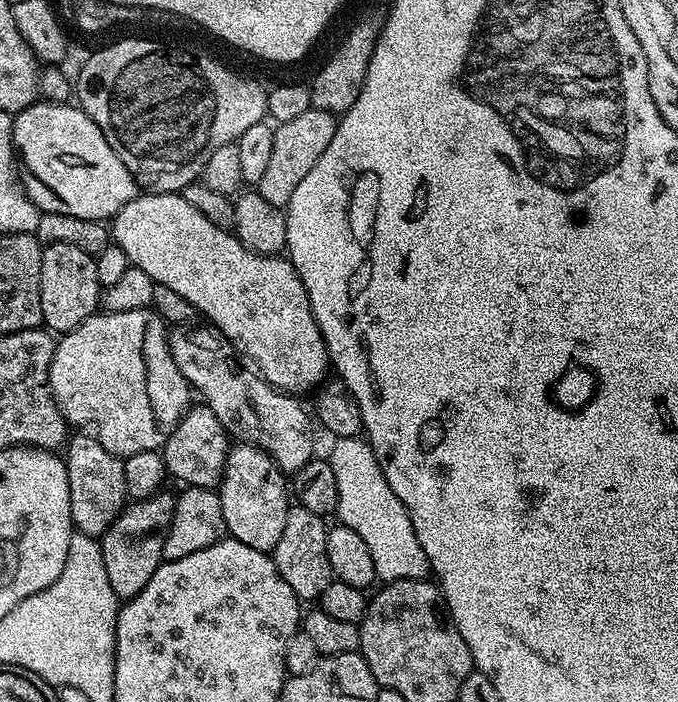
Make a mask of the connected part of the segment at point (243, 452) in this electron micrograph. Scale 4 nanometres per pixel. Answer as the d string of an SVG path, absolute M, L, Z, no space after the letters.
M240 442L229 447L218 491L227 535L238 542L246 542L246 546L254 546L254 550L271 553L278 538L282 538L290 507L290 484L286 473L261 448Z

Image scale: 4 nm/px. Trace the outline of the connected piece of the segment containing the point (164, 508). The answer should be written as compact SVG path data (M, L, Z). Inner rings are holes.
M168 490L156 492L144 500L132 500L99 537L106 574L110 578L110 586L114 586L117 601L133 600L146 582L154 578L154 570L158 570L164 560L164 539L175 509L176 496Z

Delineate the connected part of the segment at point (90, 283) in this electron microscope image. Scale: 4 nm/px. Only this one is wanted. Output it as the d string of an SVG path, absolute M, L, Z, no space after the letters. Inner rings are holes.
M70 242L45 244L43 250L40 283L43 327L53 334L73 332L86 318L97 315L102 304L96 258L86 250L78 250L78 246L70 246Z

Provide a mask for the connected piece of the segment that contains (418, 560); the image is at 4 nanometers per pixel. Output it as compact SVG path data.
M360 436L336 438L331 443L332 449L326 453L326 459L330 470L334 470L338 486L335 515L339 523L354 530L354 534L359 534L362 542L366 542L381 581L425 579L430 572L428 559L418 542L418 534L414 534L410 514L406 506L402 506L398 494L390 490L390 482L386 482L386 474L382 474L382 466L378 466L371 444Z

